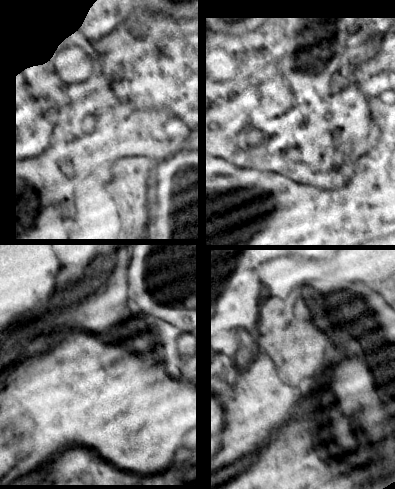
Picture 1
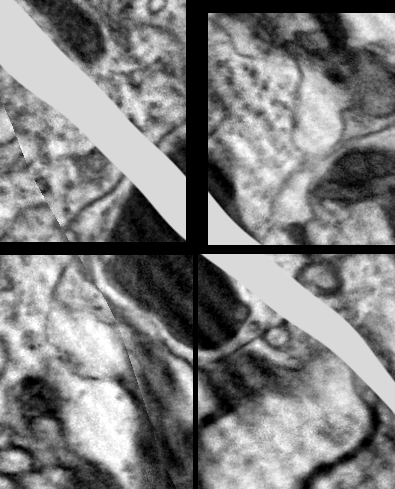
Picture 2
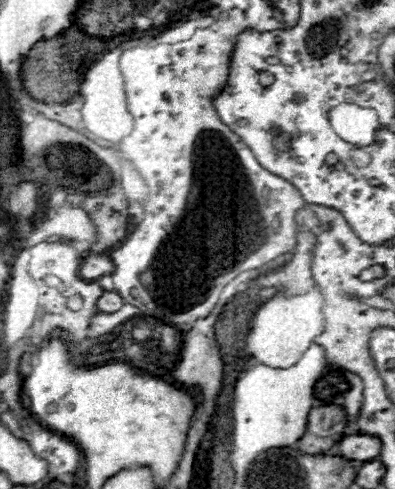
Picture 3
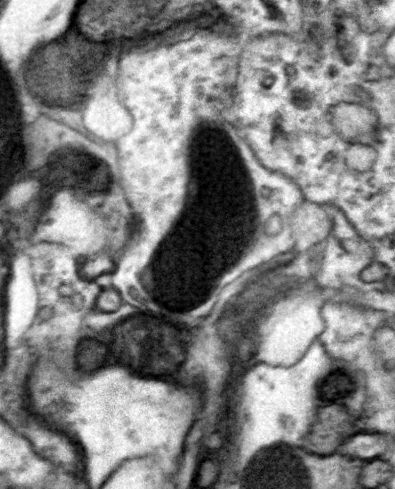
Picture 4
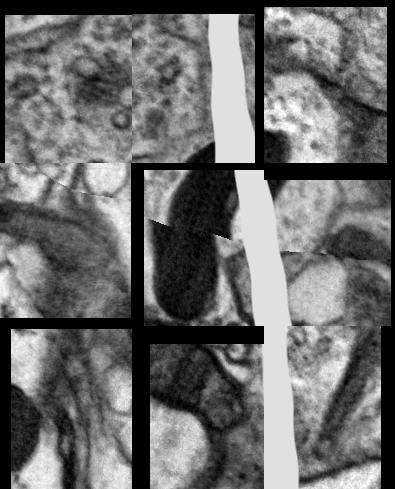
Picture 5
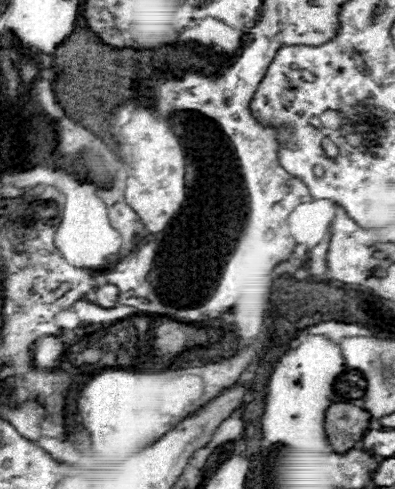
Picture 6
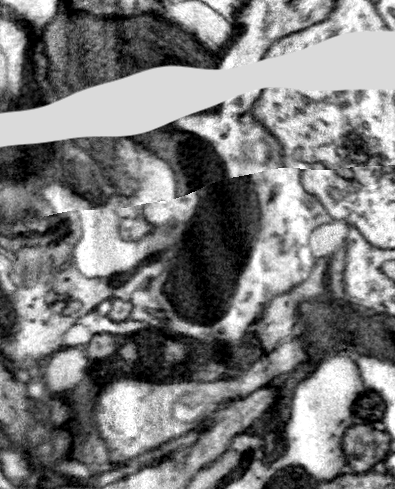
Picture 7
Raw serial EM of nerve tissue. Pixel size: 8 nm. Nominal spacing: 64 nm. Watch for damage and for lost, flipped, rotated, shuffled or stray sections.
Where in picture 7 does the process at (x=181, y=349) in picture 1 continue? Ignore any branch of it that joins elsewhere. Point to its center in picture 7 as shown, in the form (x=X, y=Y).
(x=120, y=311)

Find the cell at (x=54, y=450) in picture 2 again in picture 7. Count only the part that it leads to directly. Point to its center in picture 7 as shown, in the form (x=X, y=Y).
(x=364, y=447)

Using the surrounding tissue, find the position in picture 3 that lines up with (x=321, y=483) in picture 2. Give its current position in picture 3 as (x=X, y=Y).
(x=71, y=454)

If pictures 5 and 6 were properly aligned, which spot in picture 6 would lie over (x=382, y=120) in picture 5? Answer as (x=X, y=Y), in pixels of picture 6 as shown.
(x=105, y=52)

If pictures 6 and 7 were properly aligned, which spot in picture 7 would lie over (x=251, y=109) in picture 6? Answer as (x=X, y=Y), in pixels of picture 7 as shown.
(x=242, y=122)

